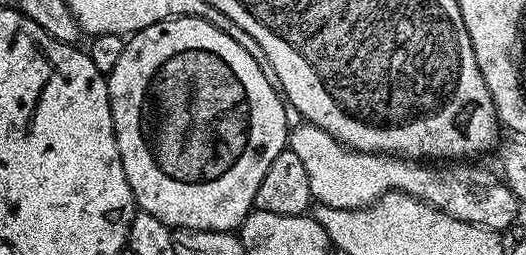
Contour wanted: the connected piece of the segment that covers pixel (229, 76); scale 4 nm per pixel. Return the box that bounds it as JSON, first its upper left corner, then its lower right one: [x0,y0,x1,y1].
[106,17,289,230]

